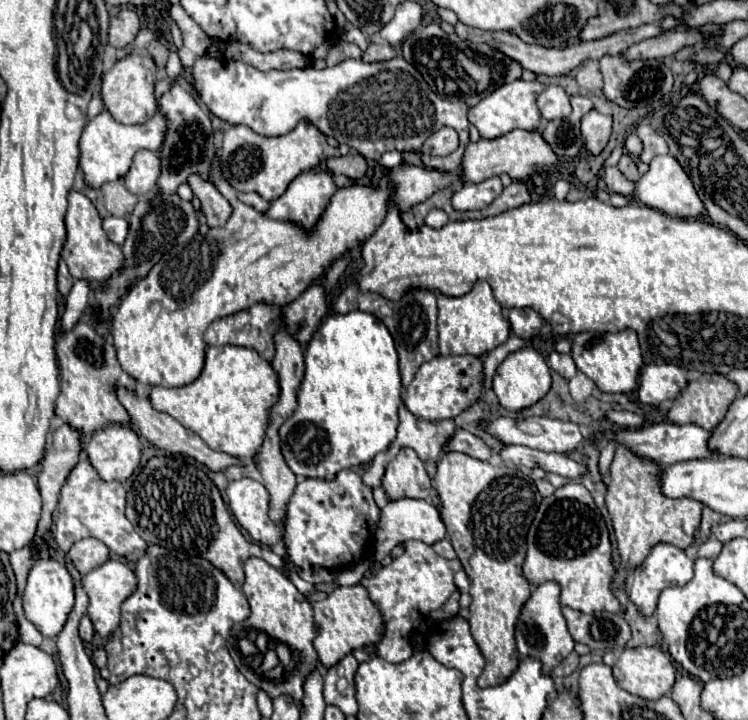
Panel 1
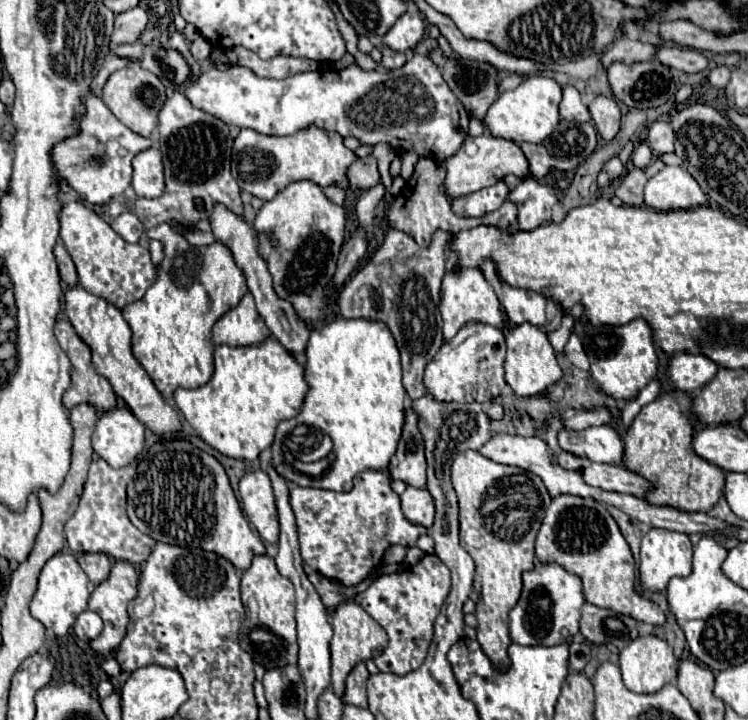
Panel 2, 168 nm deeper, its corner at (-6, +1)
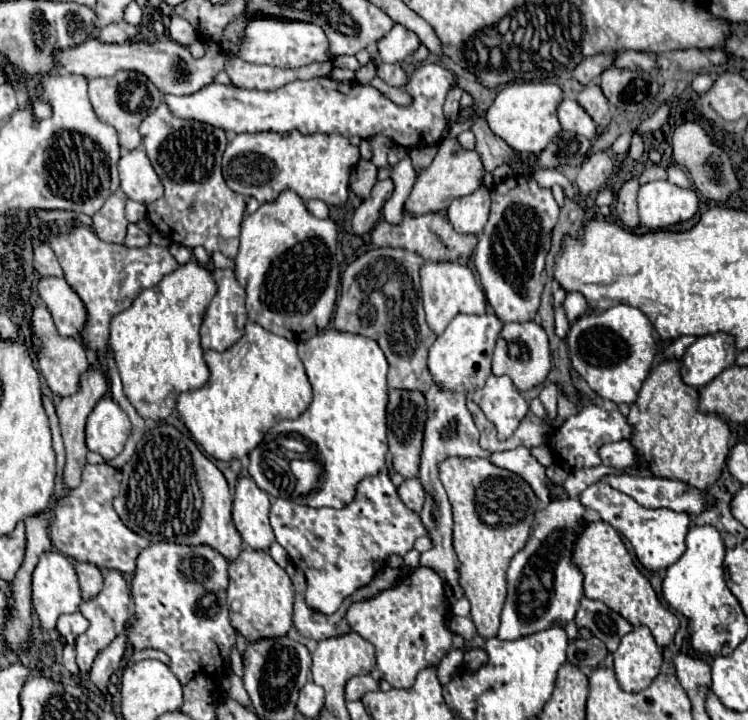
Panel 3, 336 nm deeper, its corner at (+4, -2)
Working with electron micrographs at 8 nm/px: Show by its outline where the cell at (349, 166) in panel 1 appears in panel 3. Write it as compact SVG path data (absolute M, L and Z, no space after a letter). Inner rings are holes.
M360 160L350 176L350 190L362 200L368 198L372 186L376 184L376 176L378 176L378 168L368 160Z

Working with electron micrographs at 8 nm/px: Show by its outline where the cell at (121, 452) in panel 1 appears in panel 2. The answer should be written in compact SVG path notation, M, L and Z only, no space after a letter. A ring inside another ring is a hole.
M128 407L108 409L96 423L92 449L106 459L110 467L126 467L144 449L144 427Z

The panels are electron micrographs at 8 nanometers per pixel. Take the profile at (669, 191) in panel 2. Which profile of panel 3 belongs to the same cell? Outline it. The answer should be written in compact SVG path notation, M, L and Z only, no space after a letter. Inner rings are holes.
M654 180L640 186L638 212L640 222L648 230L668 228L690 220L698 212L698 196L692 188L680 188L668 180Z

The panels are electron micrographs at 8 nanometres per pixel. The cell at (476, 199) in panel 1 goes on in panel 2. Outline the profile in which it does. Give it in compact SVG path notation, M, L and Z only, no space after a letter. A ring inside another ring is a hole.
M498 181L496 185L490 185L486 189L480 189L476 193L458 197L452 201L452 211L458 217L482 217L486 213L496 211L508 197L508 187L504 181Z

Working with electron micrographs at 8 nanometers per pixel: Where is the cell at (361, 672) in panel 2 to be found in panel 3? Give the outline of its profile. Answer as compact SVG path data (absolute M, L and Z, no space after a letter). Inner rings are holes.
M352 676L346 684L346 700L360 700L370 690L378 690L378 682L372 676Z

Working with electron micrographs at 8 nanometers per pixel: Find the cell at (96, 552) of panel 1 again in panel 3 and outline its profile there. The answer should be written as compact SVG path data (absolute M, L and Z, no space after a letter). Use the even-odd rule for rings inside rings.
M78 562L76 566L76 574L78 574L78 582L82 588L82 598L94 598L100 592L102 586L102 572L98 566L90 564L90 562Z

